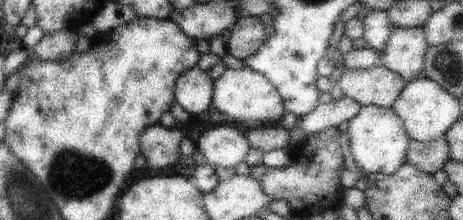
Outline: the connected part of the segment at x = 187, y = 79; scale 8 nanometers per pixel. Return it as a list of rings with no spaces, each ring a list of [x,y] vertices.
[[[196,65],[175,82],[175,101],[190,116],[198,116],[213,105],[212,77]]]

